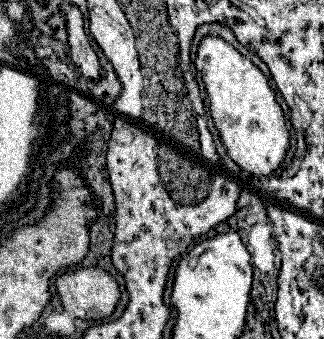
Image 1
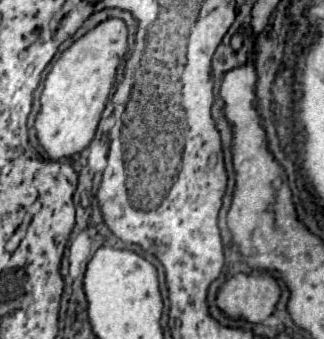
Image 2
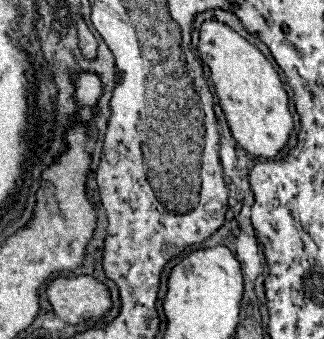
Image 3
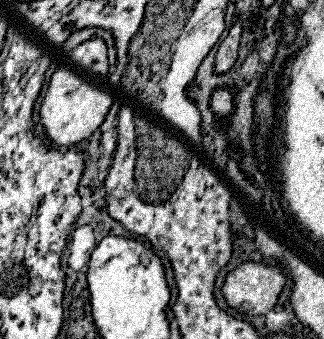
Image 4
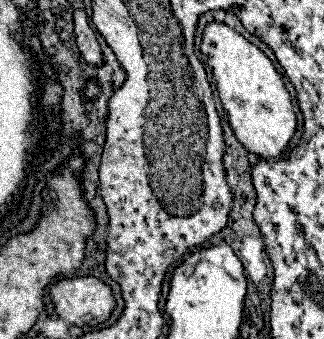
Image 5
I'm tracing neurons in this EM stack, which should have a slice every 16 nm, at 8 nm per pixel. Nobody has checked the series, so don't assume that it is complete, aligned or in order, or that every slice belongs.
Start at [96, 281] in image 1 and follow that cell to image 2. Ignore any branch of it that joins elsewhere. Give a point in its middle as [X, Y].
[253, 298]

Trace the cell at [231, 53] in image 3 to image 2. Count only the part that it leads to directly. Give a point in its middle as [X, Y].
[74, 96]

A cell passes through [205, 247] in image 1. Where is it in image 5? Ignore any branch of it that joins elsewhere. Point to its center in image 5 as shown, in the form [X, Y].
[205, 300]

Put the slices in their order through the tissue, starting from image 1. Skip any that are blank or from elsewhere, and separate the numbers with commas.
1, 5, 4, 3, 2

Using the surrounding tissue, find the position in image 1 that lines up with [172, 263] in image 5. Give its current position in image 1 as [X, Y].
[177, 253]

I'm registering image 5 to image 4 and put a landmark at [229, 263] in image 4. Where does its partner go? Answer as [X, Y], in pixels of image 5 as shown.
[106, 276]

